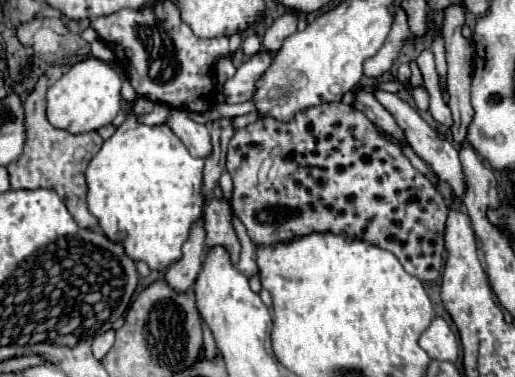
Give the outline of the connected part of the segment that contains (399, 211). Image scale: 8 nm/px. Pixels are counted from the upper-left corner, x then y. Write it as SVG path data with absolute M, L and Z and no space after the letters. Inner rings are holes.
M325 102L309 106L289 122L271 116L237 130L229 142L227 170L233 178L231 206L235 216L247 228L255 246L277 246L313 232L347 234L349 240L363 240L397 256L401 266L423 282L433 282L447 260L445 222L449 206L437 188L411 166L401 148L383 138L379 128L357 108L343 102ZM267 208L295 208L297 214L287 218L261 218Z

